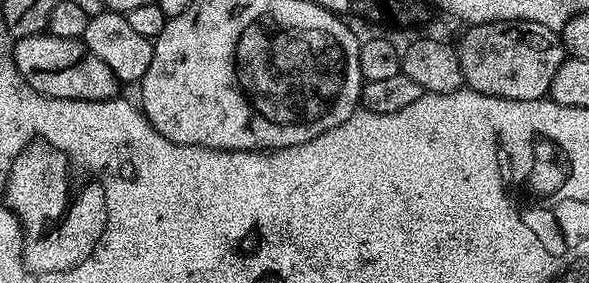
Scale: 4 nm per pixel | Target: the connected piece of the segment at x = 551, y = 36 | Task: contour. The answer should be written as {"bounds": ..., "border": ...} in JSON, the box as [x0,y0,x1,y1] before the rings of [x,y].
{"bounds":[457,21,565,101],"border":[[[533,21],[477,23],[466,30],[457,50],[463,82],[470,90],[513,101],[541,99],[550,92],[553,73],[565,58],[560,32]]]}

